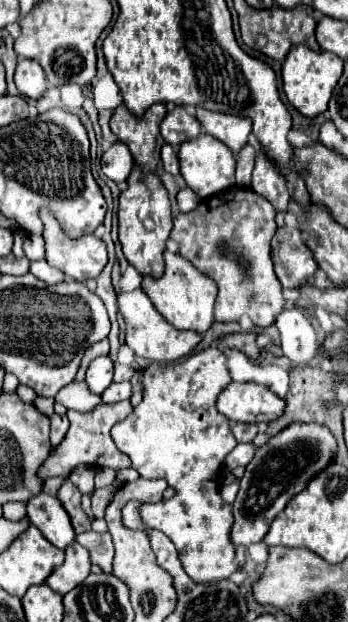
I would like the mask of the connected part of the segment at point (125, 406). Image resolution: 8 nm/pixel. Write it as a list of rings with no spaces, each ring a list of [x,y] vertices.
[[[123,400],[117,404],[97,404],[91,412],[77,412],[77,410],[67,410],[67,418],[71,422],[67,436],[63,438],[63,442],[55,448],[55,452],[47,458],[47,462],[41,466],[41,478],[51,478],[51,476],[69,476],[73,468],[77,468],[79,464],[91,464],[91,466],[99,466],[99,468],[113,468],[113,470],[121,470],[121,468],[131,468],[129,464],[129,456],[125,456],[123,452],[117,450],[117,446],[113,444],[111,438],[111,428],[125,420],[131,412],[131,402]]]

